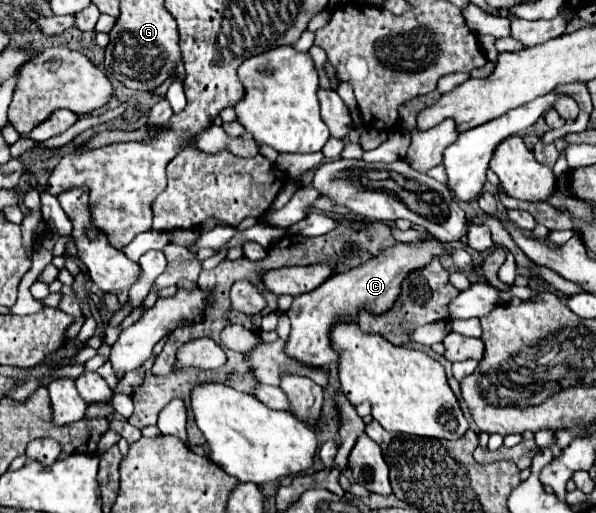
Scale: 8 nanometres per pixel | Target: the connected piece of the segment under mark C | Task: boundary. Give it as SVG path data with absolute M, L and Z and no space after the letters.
M432 236L418 244L396 244L384 250L382 254L378 254L376 258L372 258L370 262L366 262L364 266L352 268L350 272L344 272L344 274L334 274L316 290L296 296L288 310L292 330L290 330L290 338L284 344L284 352L292 360L310 368L324 368L332 364L332 360L336 362L338 354L332 350L328 340L328 328L332 326L332 322L340 318L358 320L358 308L366 308L372 314L386 312L392 306L392 302L398 298L404 276L412 270L426 266L442 250L444 250L442 244Z

